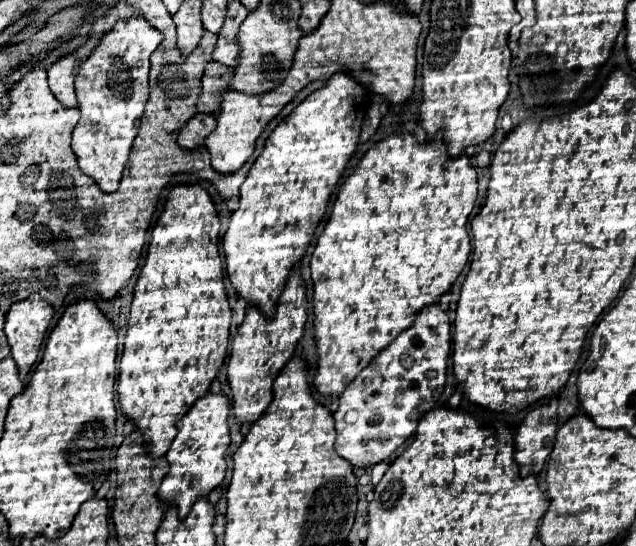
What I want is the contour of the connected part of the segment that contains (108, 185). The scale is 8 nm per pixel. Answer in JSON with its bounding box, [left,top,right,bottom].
[72,16,162,192]

